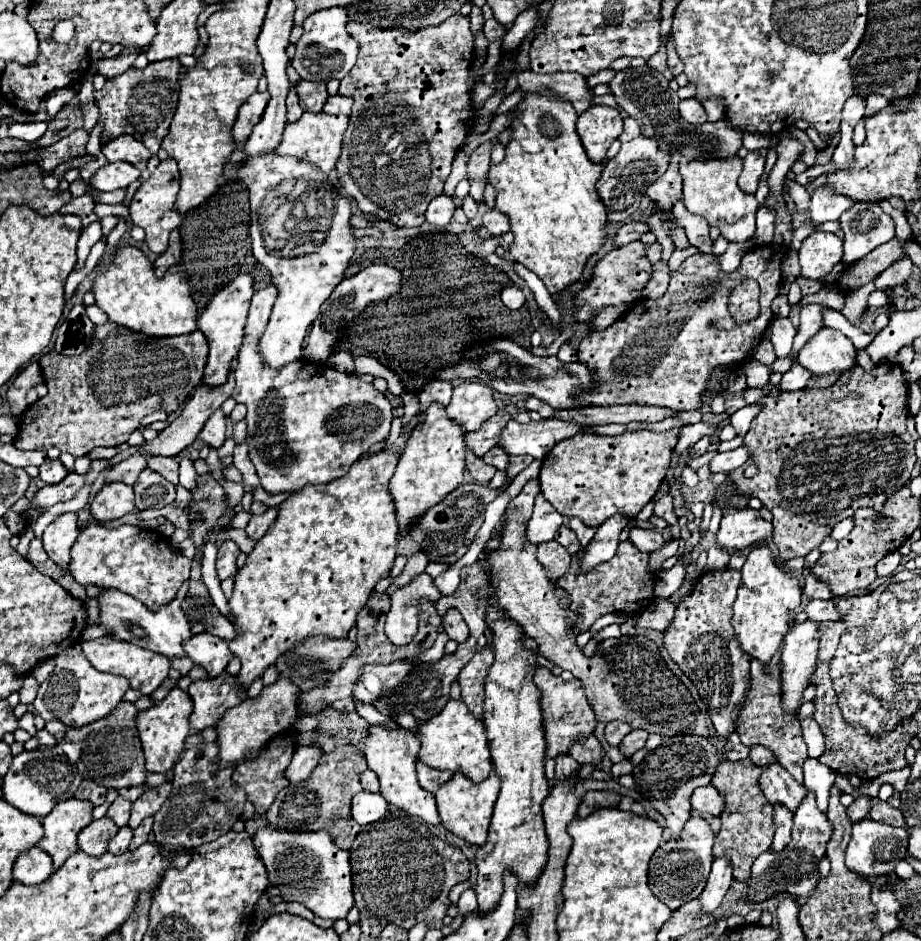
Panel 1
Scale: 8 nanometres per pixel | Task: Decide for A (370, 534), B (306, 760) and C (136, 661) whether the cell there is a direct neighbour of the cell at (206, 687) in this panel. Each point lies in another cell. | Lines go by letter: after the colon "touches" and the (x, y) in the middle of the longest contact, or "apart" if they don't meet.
A: touches (238, 685)
B: apart
C: apart

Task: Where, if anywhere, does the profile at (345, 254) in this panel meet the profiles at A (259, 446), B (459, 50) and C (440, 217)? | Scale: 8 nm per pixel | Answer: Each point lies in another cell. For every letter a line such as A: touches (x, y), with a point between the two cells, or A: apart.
A: touches (263, 332)
B: touches (346, 197)
C: apart

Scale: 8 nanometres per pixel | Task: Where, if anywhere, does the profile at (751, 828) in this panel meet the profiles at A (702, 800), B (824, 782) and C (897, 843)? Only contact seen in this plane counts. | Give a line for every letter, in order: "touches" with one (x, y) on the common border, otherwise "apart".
A: touches (721, 795)
B: apart
C: apart

